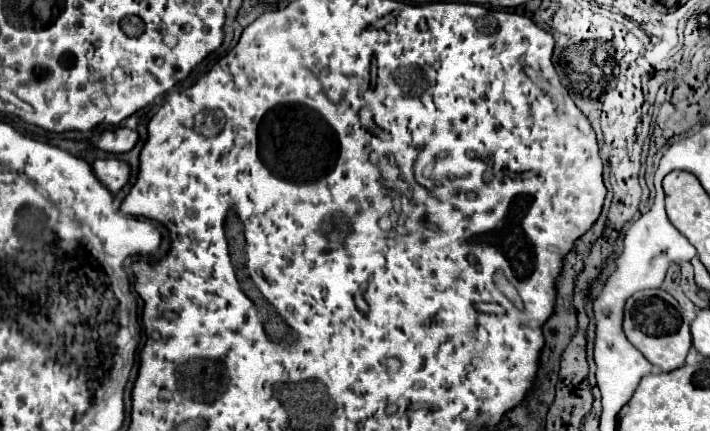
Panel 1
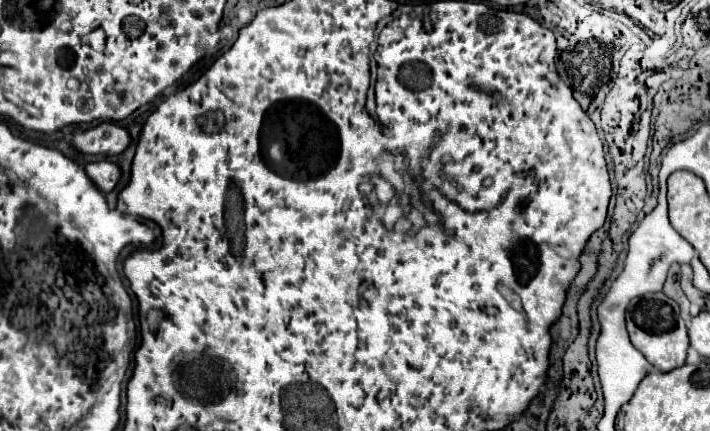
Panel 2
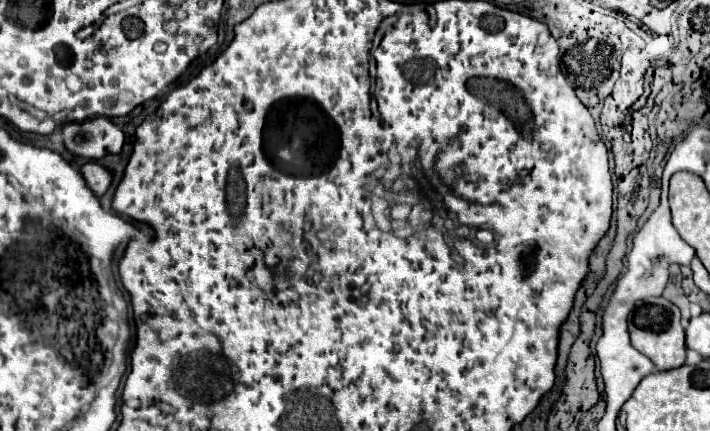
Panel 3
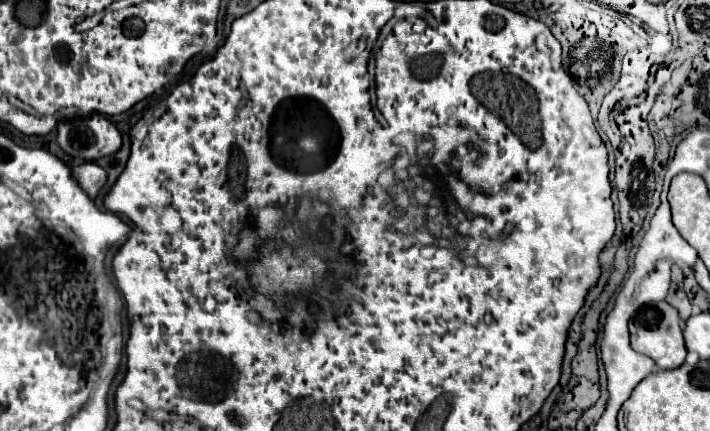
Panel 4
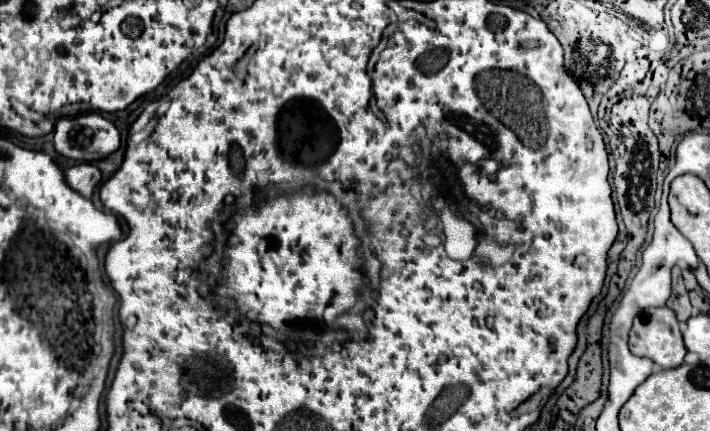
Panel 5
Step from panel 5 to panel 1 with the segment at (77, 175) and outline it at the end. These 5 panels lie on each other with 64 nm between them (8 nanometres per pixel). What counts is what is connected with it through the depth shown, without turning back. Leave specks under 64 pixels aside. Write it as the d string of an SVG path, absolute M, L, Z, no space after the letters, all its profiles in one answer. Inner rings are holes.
M106 158L106 160L96 160L92 164L92 170L96 172L96 178L108 186L108 190L112 194L120 192L128 180L130 180L130 164L124 160L116 160L116 158Z

